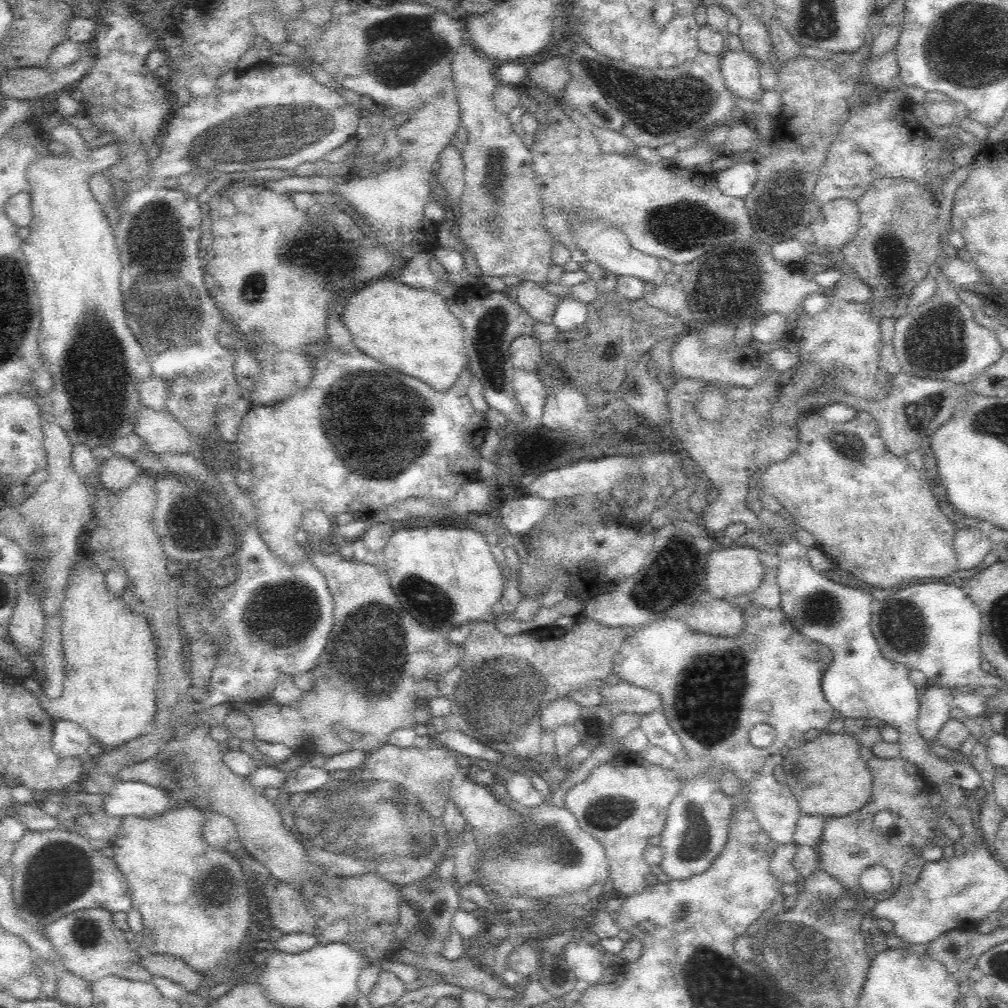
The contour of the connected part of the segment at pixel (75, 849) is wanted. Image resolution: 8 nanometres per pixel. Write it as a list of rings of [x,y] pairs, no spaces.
[[[28,830],[24,838],[20,838],[16,854],[12,854],[10,874],[20,916],[32,924],[40,922],[46,926],[82,908],[102,908],[112,914],[132,910],[128,880],[114,860],[102,856],[100,850],[94,850],[90,842],[74,830]]]

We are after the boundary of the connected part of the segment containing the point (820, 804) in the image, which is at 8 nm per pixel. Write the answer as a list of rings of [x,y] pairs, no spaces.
[[[822,732],[804,746],[794,748],[784,758],[784,778],[786,786],[792,790],[792,796],[796,796],[802,814],[846,818],[848,814],[862,810],[872,798],[874,778],[866,764],[868,762],[864,762],[860,756],[860,742],[856,738],[856,732]]]

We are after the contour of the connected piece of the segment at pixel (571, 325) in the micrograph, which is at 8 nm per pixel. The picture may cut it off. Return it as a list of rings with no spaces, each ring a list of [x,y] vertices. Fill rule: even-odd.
[[[576,270],[576,272],[566,272],[562,276],[562,280],[558,282],[562,286],[562,290],[566,292],[566,296],[560,296],[560,304],[556,306],[556,312],[554,312],[554,326],[560,330],[560,332],[568,332],[568,330],[574,330],[578,328],[580,324],[584,324],[588,320],[588,306],[582,304],[580,300],[574,300],[570,298],[570,288],[574,284],[582,284],[584,280],[588,280],[588,274],[582,270]]]

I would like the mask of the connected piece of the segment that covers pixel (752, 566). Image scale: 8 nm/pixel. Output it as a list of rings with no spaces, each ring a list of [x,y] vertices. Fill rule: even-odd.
[[[730,546],[730,548],[714,548],[708,554],[706,566],[704,566],[704,586],[706,586],[706,598],[722,598],[732,600],[732,596],[740,594],[752,594],[764,578],[764,564],[760,560],[760,554],[756,548],[748,546]]]

